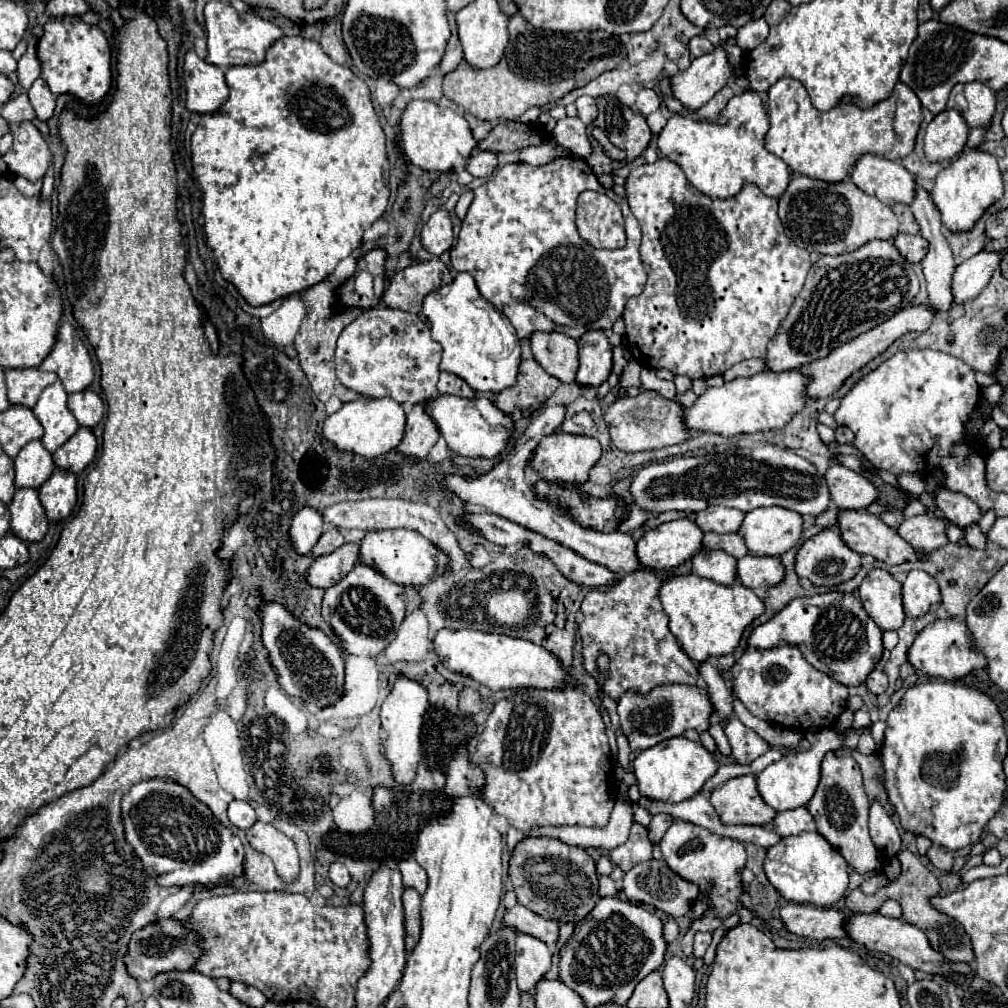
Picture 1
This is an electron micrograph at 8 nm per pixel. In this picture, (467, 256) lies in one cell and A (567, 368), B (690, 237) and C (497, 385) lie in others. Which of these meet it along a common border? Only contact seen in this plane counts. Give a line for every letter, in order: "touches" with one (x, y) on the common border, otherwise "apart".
A: touches (551, 332)
B: touches (639, 254)
C: touches (490, 302)

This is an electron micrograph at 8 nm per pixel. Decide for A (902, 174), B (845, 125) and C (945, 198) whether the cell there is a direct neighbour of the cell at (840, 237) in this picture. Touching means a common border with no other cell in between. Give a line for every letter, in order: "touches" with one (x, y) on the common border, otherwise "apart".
A: touches (868, 194)
B: touches (819, 178)
C: apart

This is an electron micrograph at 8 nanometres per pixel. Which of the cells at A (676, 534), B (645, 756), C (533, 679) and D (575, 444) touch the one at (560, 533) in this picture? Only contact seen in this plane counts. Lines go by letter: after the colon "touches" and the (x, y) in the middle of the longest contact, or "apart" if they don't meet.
A: touches (636, 555)
B: apart
C: apart
D: touches (536, 447)

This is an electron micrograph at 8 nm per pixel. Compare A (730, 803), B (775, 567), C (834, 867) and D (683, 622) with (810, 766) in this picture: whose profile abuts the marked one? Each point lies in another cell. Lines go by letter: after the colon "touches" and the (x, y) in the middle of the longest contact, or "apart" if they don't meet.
A: touches (762, 797)
B: apart
C: apart
D: apart

